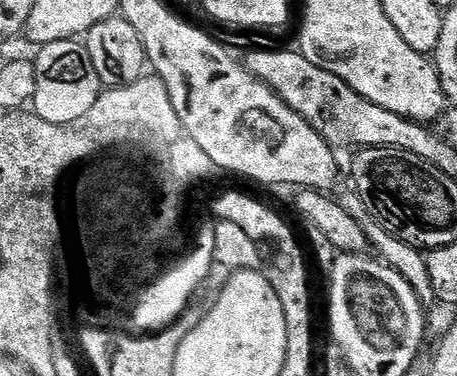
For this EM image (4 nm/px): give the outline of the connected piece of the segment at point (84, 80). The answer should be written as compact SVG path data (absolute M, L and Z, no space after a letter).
M73 38L52 40L49 44L40 45L36 52L37 95L35 107L47 122L71 124L73 118L91 110L91 106L101 95L103 91L102 73L98 71L90 58L88 47Z

